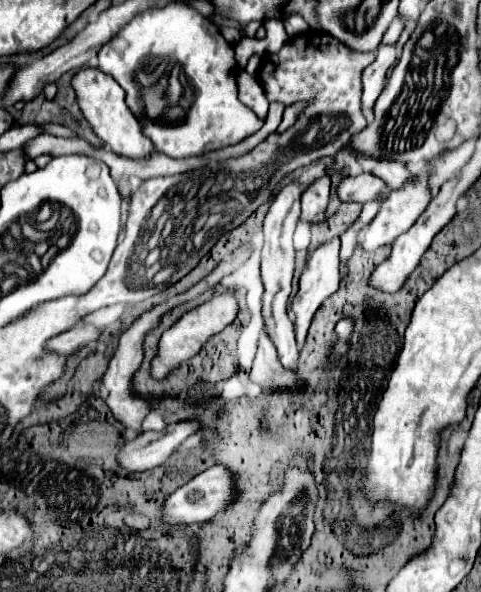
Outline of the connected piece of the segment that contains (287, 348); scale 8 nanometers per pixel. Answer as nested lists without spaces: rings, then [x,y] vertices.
[[[287,184],[277,198],[271,204],[269,214],[265,216],[263,232],[265,232],[265,244],[261,252],[261,278],[263,278],[263,320],[265,320],[265,332],[277,346],[278,358],[285,368],[295,370],[295,356],[299,356],[297,344],[295,344],[295,326],[287,316],[287,300],[291,294],[291,280],[295,272],[295,248],[293,248],[293,232],[295,224],[299,222],[299,198],[301,188],[295,184]]]

